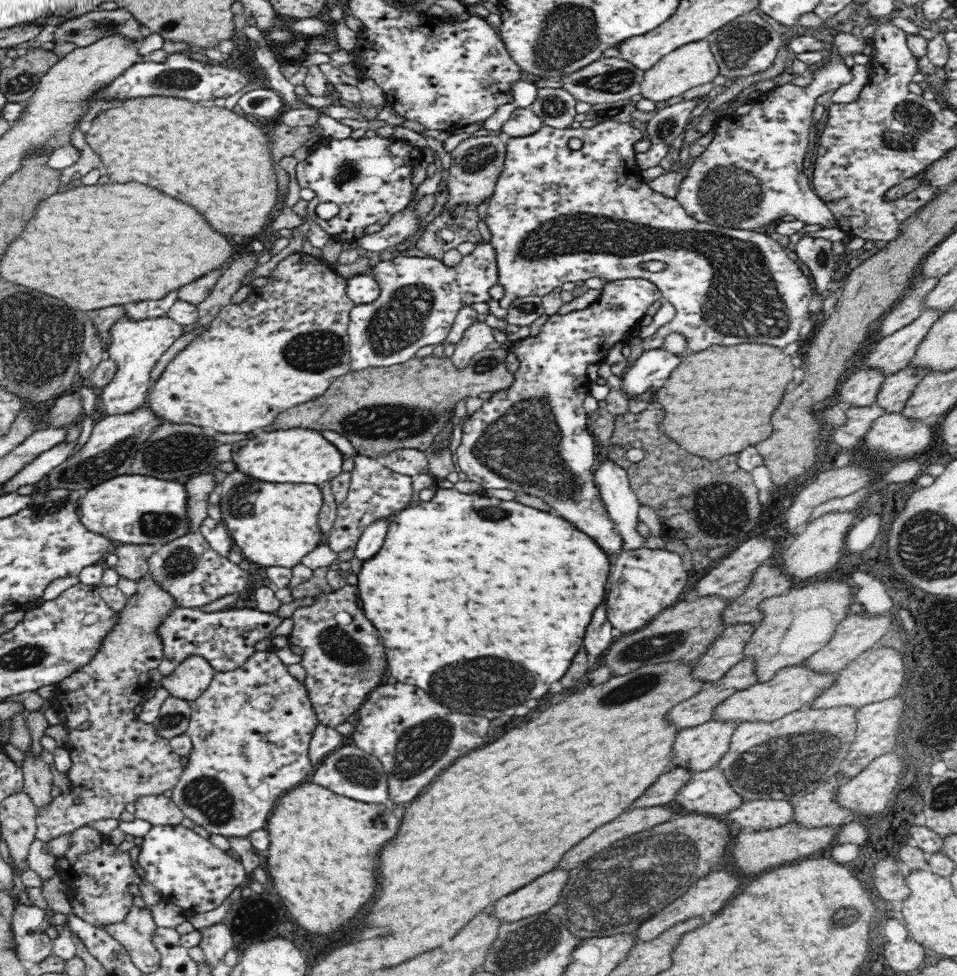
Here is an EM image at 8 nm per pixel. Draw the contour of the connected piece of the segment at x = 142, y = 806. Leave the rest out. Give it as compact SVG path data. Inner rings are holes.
M150 795L135 802L136 819L142 819L157 825L180 825L184 818L176 803L164 795Z

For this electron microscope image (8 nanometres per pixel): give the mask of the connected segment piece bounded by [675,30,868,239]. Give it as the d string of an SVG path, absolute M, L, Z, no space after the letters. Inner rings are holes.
M838 30L833 35L832 46L827 62L815 70L812 74L812 82L805 87L784 84L762 93L751 104L751 111L746 115L738 115L734 111L723 114L717 118L712 130L714 137L708 142L706 150L696 158L692 167L680 180L675 199L680 206L700 222L716 227L734 228L743 231L754 231L772 224L776 220L782 220L784 216L794 216L795 220L782 221L775 231L782 236L790 236L795 239L797 232L805 224L824 224L826 228L836 227L832 211L826 203L810 188L807 175L804 174L804 156L808 150L810 128L812 128L812 112L816 106L816 98L828 91L835 91L843 84L852 80L850 67L846 65L843 57L845 54L862 54L868 42L862 35Z

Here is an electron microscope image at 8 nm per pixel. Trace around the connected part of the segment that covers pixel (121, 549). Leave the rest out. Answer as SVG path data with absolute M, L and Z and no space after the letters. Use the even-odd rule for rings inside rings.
M115 544L111 552L116 554L118 561L114 568L120 576L124 578L130 578L130 580L138 580L140 576L145 576L149 574L149 564L148 559L154 552L156 552L156 544Z

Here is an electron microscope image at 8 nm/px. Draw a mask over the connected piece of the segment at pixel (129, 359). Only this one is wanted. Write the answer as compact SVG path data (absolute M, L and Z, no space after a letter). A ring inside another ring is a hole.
M122 314L110 328L109 346L106 348L107 358L117 367L116 375L104 386L99 394L99 408L102 414L124 414L132 412L147 403L150 390L150 374L158 360L164 356L168 348L183 336L182 325L168 316L150 316L136 320Z

